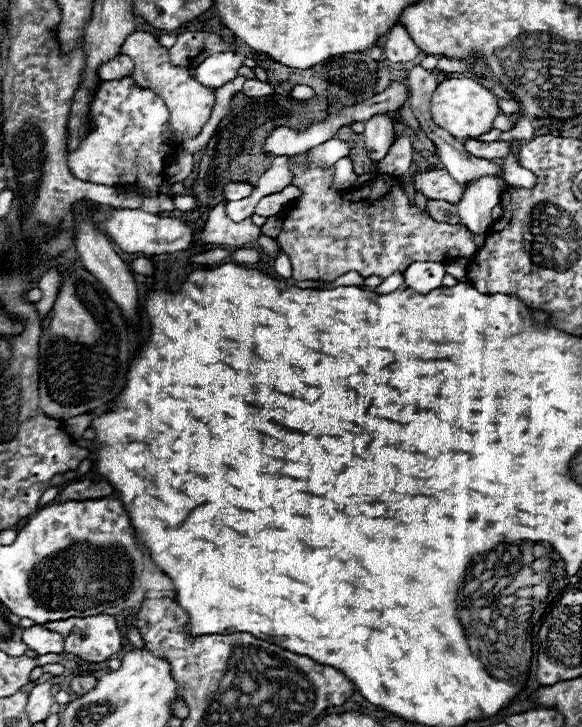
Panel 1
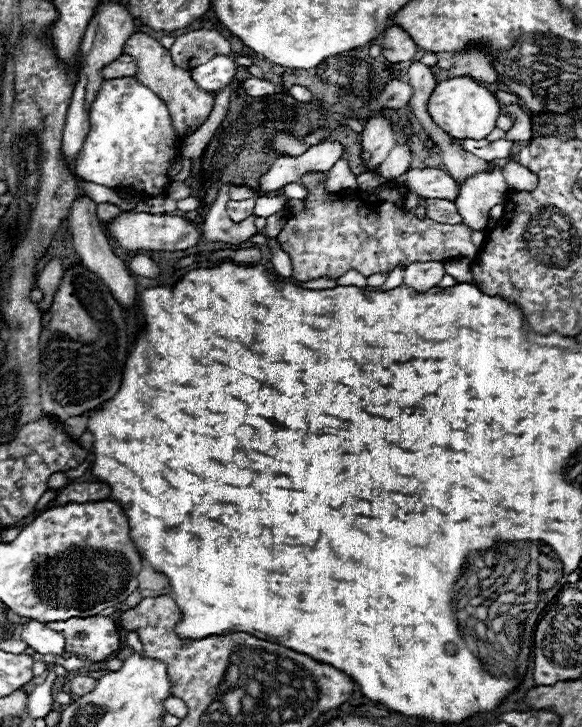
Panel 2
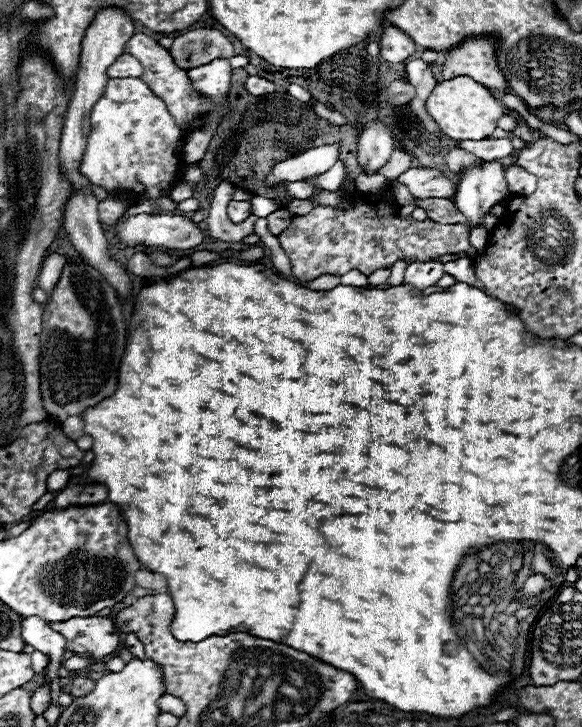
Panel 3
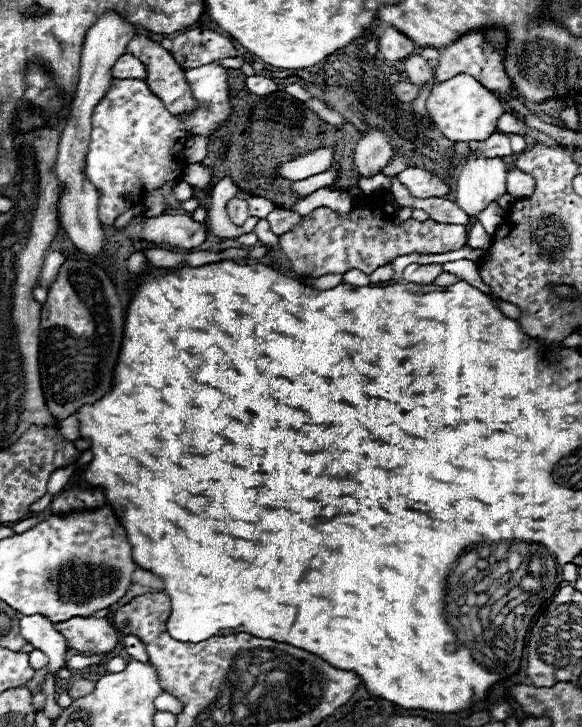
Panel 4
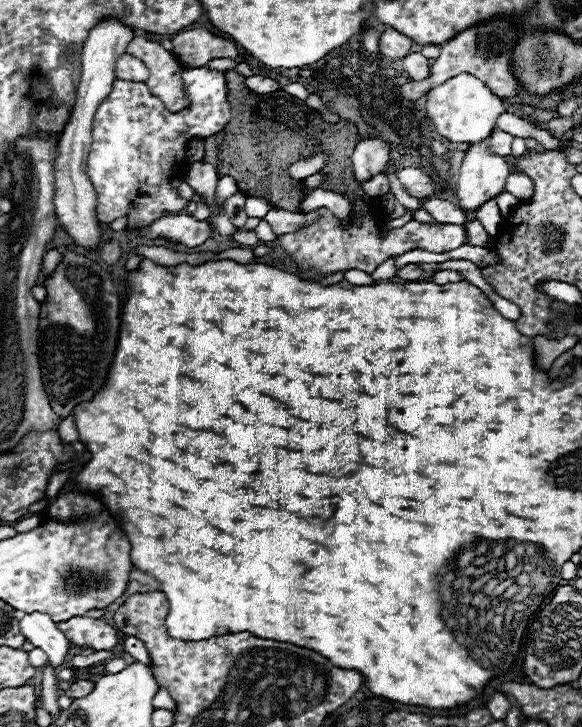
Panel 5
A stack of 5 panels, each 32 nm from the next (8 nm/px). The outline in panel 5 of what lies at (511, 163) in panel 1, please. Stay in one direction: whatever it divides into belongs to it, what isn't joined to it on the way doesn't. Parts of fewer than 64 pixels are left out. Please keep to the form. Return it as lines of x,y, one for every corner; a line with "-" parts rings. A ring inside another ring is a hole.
522,172
510,174
508,180
506,180
506,192
514,194
514,196
518,196
522,200
528,200
534,194
534,182

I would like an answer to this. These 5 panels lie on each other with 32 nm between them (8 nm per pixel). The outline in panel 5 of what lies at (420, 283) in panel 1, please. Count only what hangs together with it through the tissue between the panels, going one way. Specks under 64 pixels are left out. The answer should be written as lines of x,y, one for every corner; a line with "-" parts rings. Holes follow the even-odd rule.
406,264
406,266
402,266
400,270
396,270
396,276
398,278
402,278
402,280
418,280
418,278
432,278
434,274
426,274
426,272
422,272
416,264

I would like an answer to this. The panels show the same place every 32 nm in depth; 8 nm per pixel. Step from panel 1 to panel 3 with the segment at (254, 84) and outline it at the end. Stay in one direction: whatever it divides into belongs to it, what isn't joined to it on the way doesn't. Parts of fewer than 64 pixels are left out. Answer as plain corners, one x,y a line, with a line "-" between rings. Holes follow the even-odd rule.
248,76
246,78
246,90
250,94
272,94
276,90
276,84
266,80
266,78
260,78
260,76

